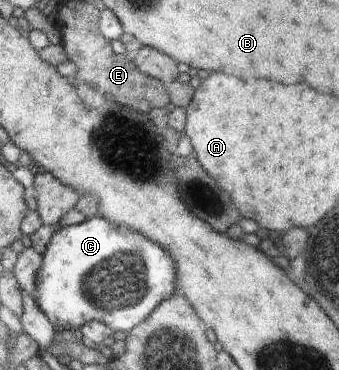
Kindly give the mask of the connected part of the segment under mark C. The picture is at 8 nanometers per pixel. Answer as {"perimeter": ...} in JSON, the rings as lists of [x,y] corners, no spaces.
{"perimeter":[[[97,215],[80,225],[62,226],[53,235],[44,256],[45,262],[37,285],[38,302],[59,331],[81,329],[87,323],[97,321],[113,328],[117,336],[127,336],[175,292],[175,262],[167,250],[135,228],[131,230],[127,224],[117,224],[105,216]]]}

